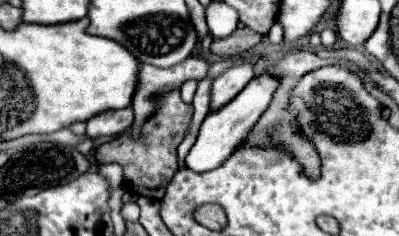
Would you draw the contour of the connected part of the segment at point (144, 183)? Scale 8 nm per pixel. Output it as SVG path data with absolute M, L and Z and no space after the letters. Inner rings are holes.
M176 90L164 94L162 98L158 98L156 104L156 112L144 122L142 130L140 130L140 138L134 140L134 136L130 132L120 134L118 138L104 142L96 148L96 162L102 164L110 164L116 162L124 168L124 182L132 184L132 190L138 192L140 196L146 198L156 198L160 200L164 196L166 184L172 180L174 172L178 170L178 162L176 162L176 148L182 142L186 130L184 130L184 116L176 114Z

